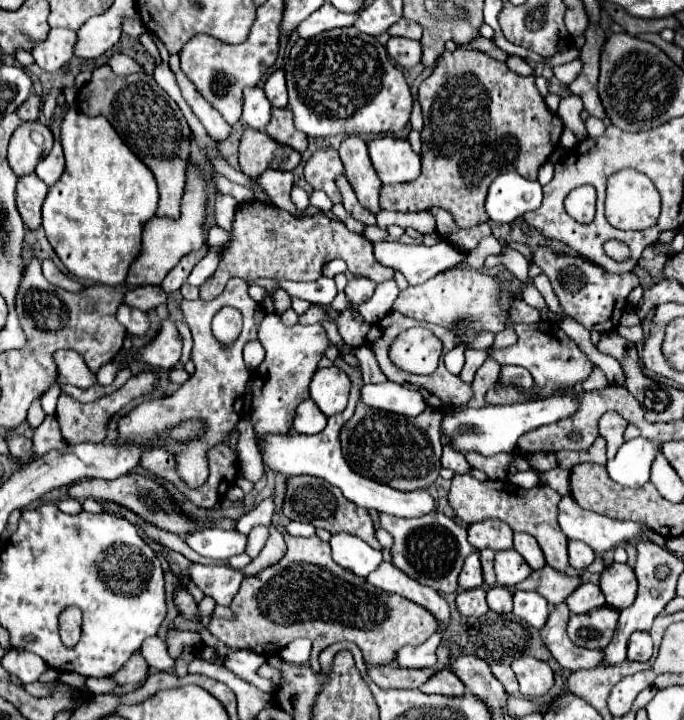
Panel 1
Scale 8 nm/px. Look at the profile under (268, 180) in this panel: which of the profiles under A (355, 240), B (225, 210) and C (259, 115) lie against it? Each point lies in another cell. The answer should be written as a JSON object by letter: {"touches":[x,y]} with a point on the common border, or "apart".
{"A":{"touches":[291,214]},"B":"apart","C":"apart"}

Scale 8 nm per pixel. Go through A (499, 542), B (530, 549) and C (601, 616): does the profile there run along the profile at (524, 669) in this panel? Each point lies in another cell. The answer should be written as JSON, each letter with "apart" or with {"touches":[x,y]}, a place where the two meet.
{"A":"apart","B":"apart","C":"apart"}

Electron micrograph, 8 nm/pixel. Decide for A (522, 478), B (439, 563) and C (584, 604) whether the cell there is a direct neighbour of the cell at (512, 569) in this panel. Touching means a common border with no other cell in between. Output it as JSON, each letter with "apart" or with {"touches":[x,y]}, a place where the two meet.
{"A":"apart","B":"apart","C":"apart"}

